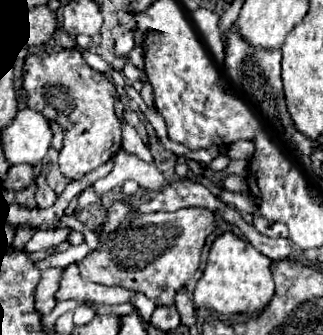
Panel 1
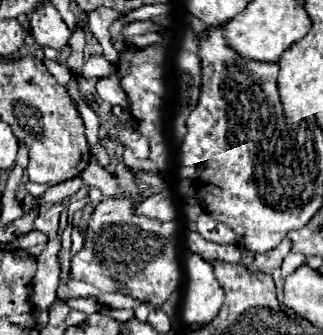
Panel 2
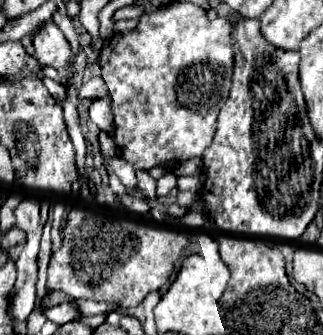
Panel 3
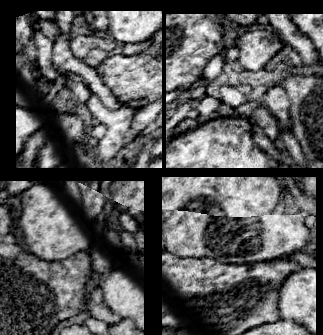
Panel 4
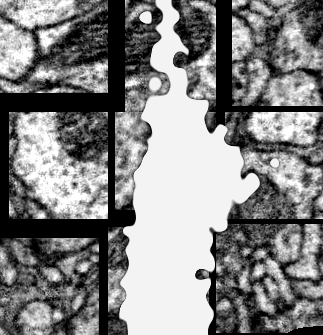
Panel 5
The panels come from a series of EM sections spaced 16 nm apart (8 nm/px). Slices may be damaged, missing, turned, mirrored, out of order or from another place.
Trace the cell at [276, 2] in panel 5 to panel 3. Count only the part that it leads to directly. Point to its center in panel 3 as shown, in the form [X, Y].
[317, 268]

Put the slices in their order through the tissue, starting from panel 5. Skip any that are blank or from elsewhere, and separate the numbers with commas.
5, 1, 4, 2, 3

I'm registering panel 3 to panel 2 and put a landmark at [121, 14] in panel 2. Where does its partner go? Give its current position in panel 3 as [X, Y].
[110, 0]

